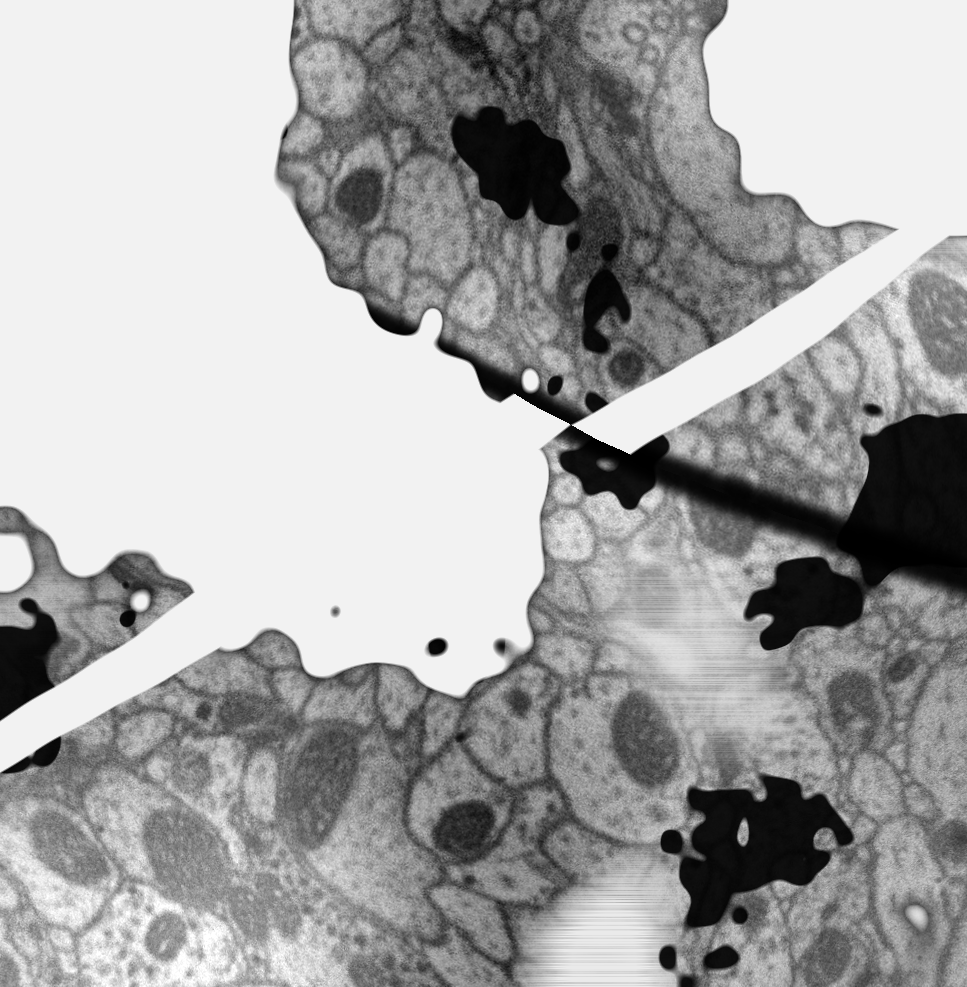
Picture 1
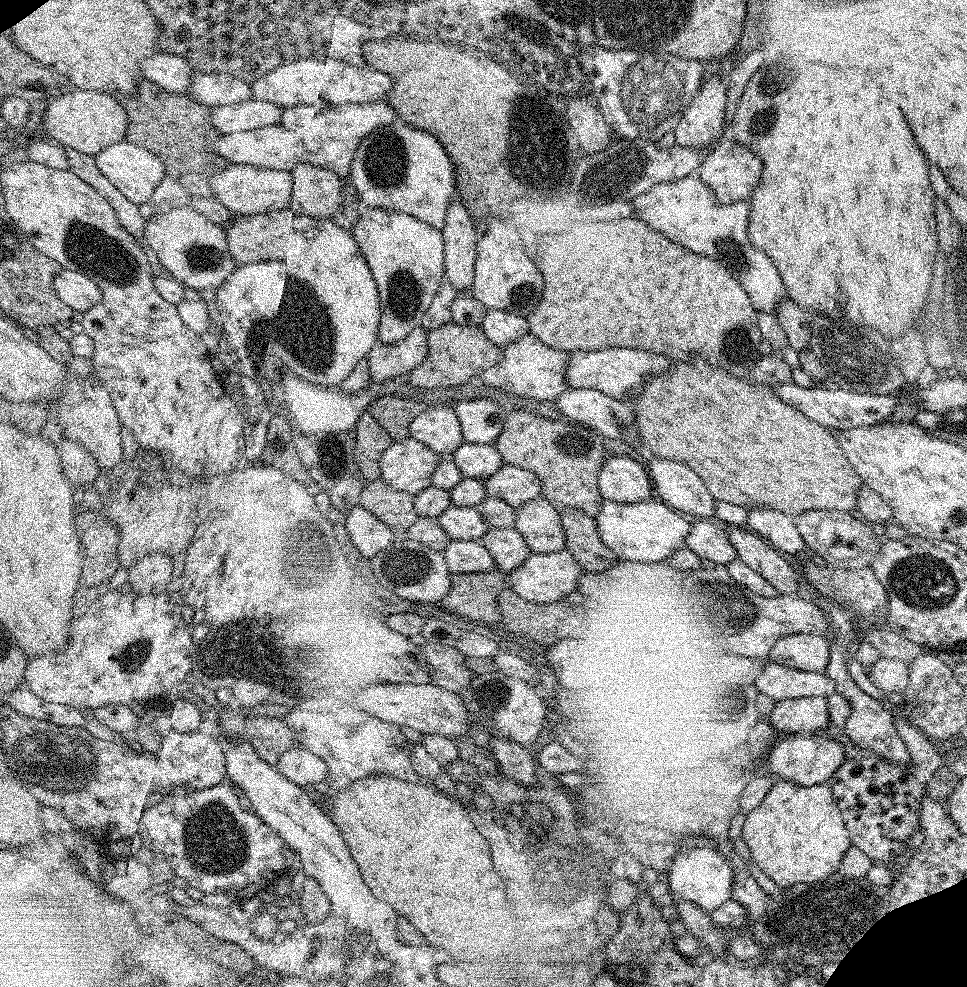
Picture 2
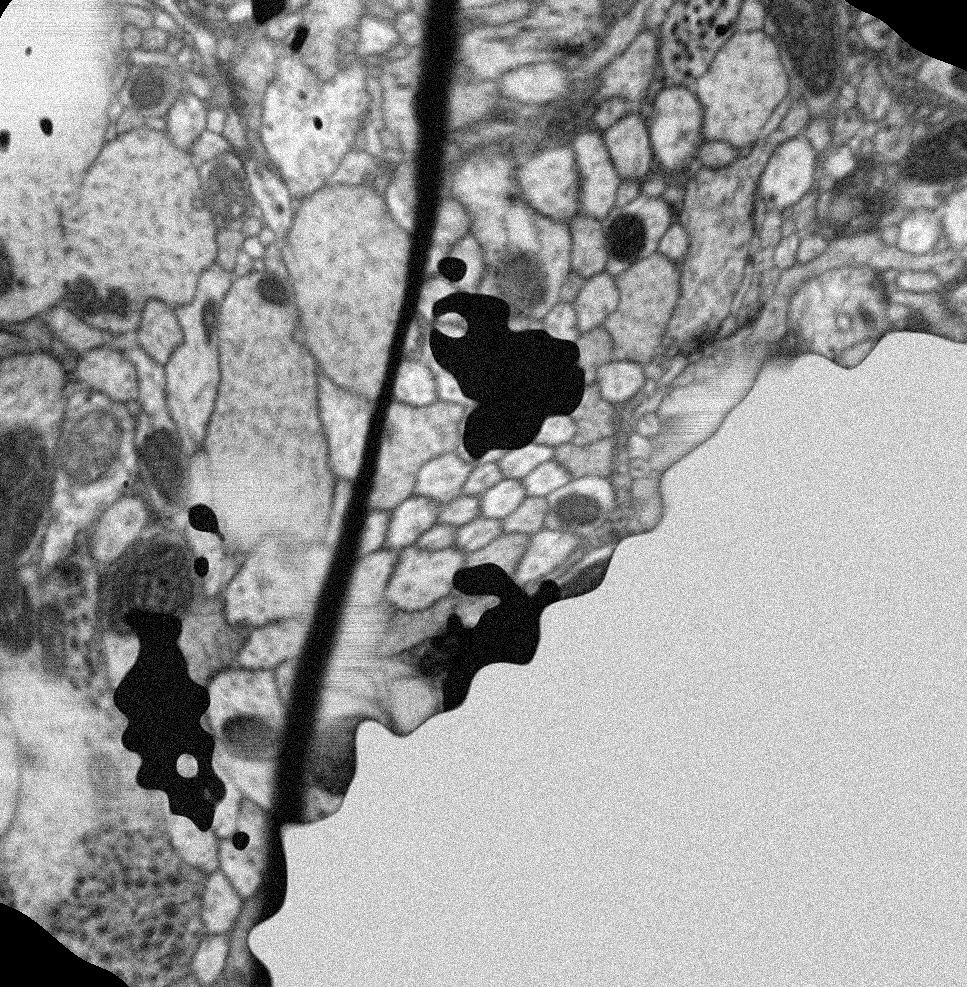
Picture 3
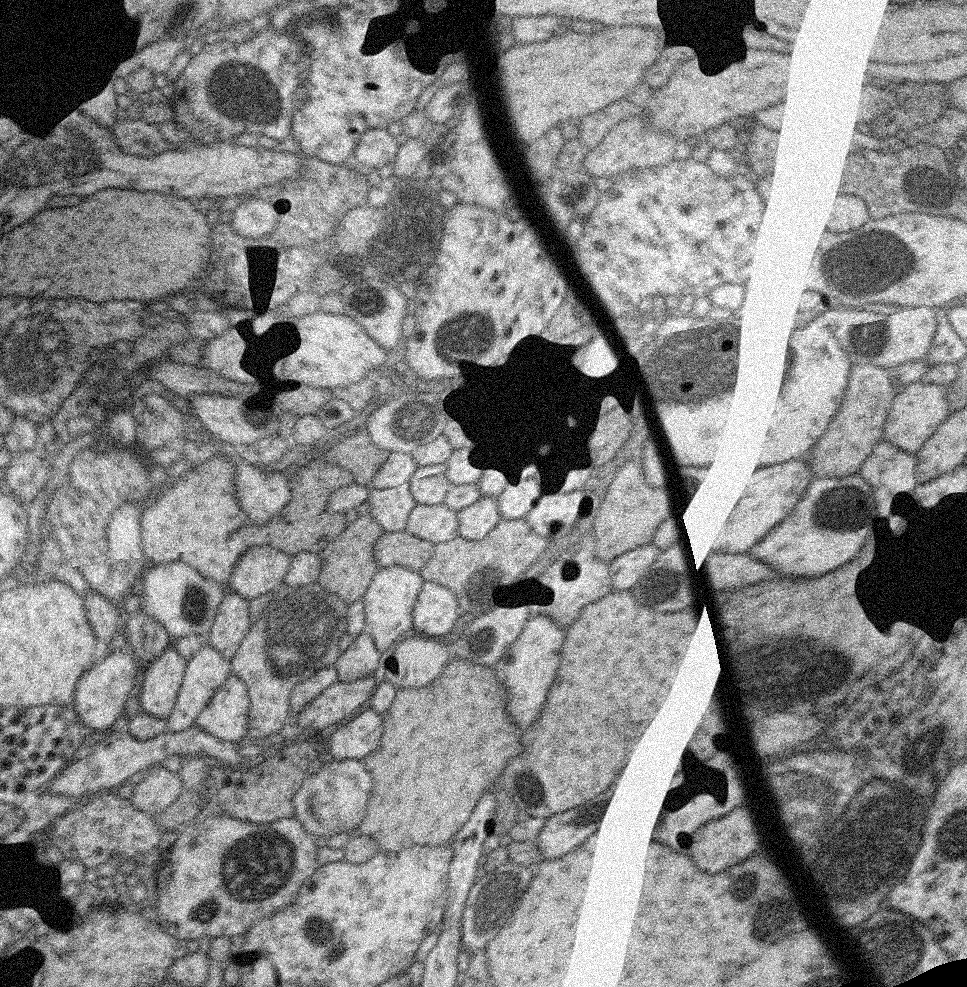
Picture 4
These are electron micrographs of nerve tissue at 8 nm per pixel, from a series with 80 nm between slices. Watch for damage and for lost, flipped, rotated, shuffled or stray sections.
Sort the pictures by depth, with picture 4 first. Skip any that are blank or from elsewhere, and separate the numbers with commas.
4, 2, 3, 1

